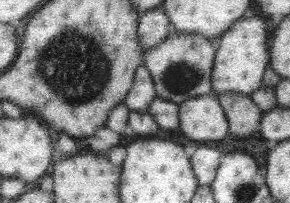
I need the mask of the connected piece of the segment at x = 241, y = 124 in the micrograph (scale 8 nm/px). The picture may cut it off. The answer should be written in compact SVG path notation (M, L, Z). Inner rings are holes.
M218 94L219 104L227 114L229 137L249 135L261 122L261 109L247 95Z

